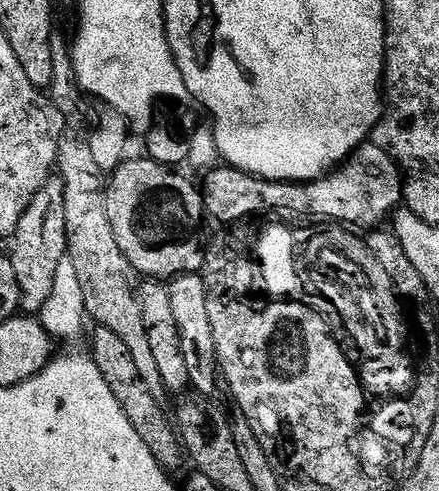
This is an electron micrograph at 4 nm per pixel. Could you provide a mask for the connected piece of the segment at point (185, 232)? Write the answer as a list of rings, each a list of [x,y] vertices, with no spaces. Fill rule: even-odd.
[[[146,156],[128,157],[120,162],[106,183],[106,202],[109,224],[117,247],[125,254],[136,275],[147,280],[170,280],[183,274],[197,274],[203,266],[203,218],[205,207],[198,189],[195,190],[174,169],[162,166]]]

